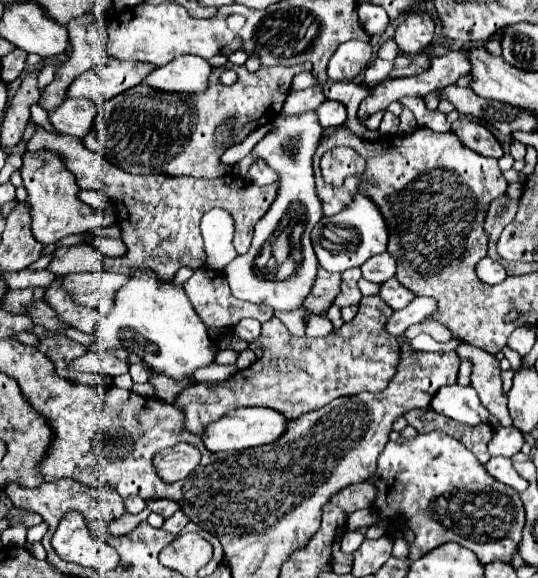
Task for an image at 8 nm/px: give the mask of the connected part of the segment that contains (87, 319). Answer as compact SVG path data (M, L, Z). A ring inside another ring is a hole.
M54 281L50 287L46 287L44 301L58 313L60 321L66 325L80 329L84 333L94 335L96 331L96 309L88 309L84 305L78 305L70 293L64 291L62 281Z

